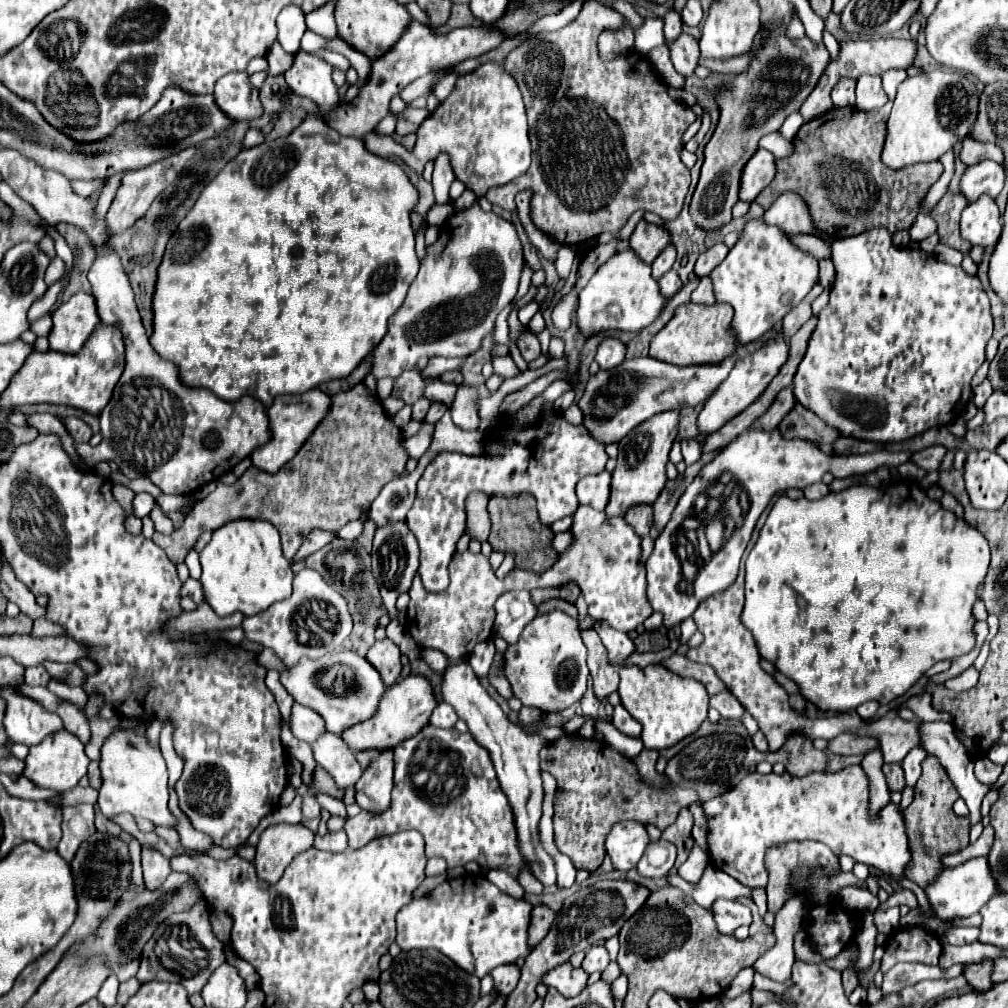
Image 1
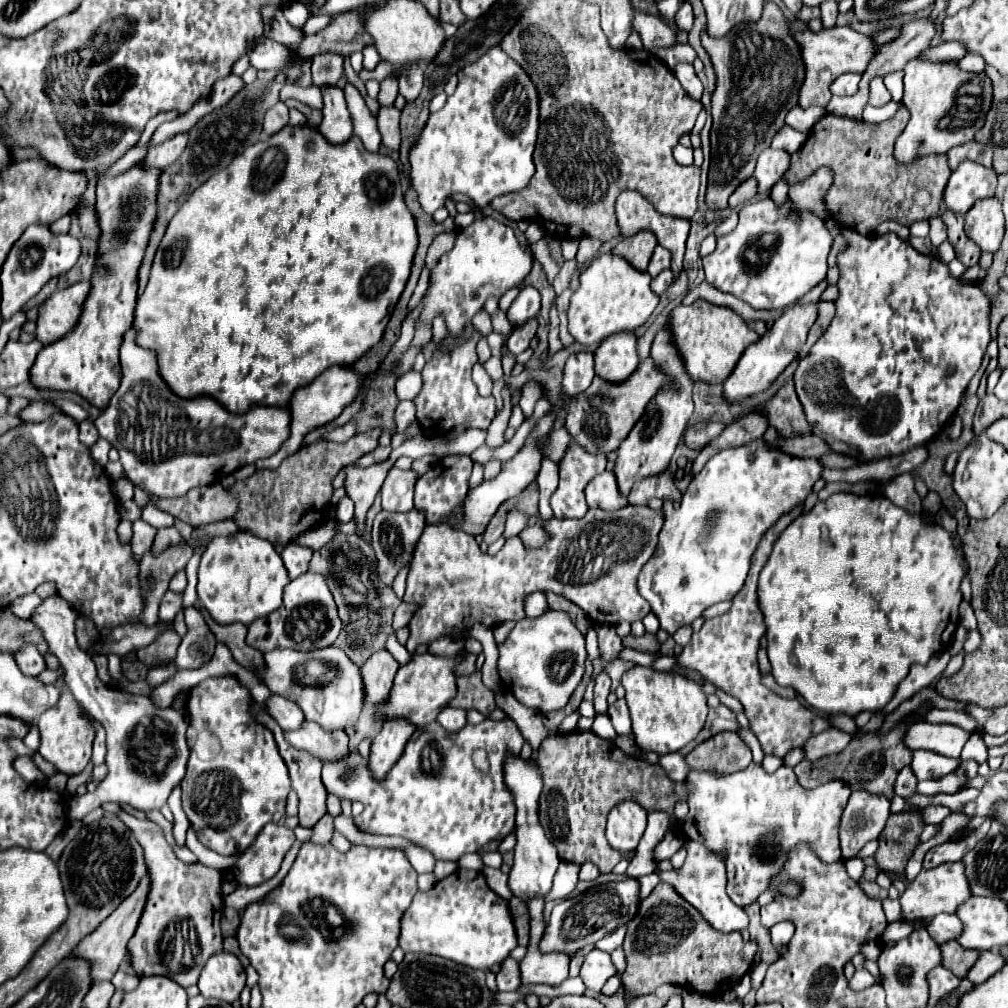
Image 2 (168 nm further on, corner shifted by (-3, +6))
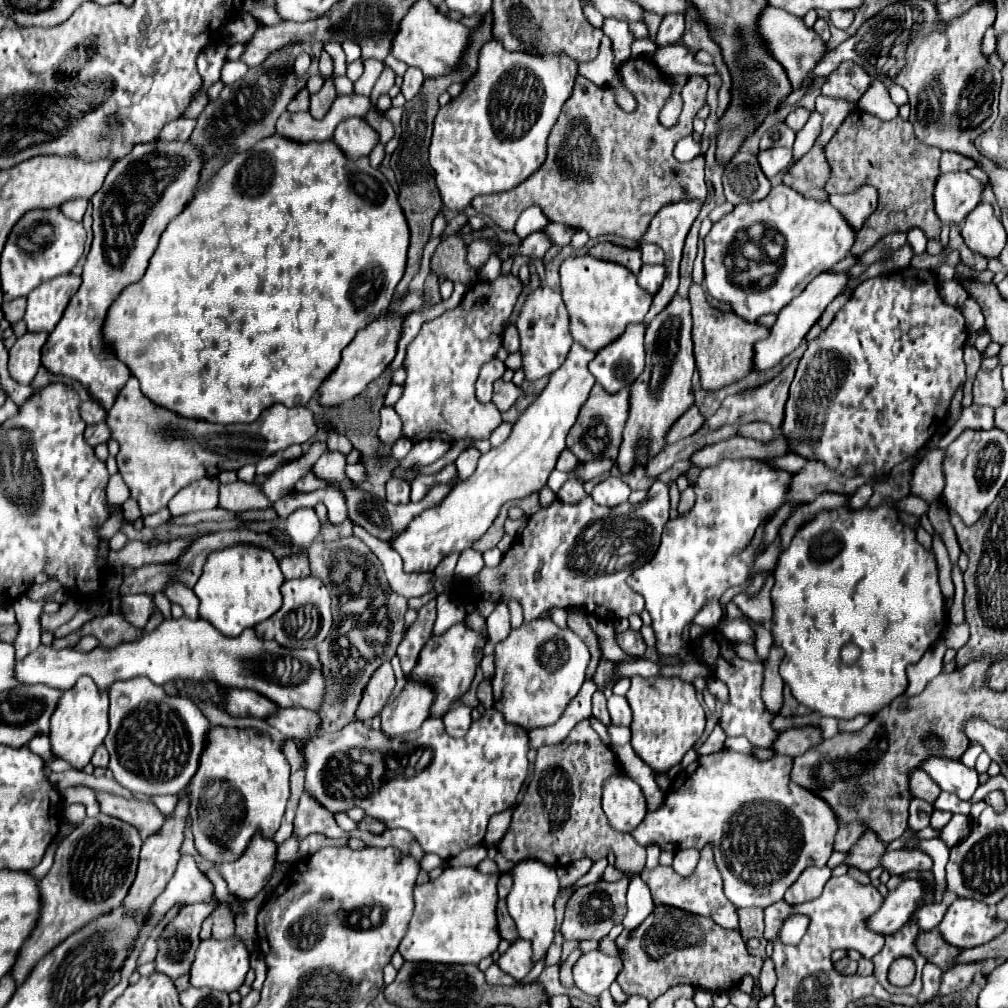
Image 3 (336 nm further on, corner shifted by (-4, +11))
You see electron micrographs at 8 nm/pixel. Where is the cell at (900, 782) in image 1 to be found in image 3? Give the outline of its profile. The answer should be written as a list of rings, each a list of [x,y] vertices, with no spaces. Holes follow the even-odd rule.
[[[915,770],[911,776],[911,792],[915,798],[921,798],[925,802],[935,802],[937,796],[941,794],[941,788],[933,782],[933,778],[923,772],[923,770]]]

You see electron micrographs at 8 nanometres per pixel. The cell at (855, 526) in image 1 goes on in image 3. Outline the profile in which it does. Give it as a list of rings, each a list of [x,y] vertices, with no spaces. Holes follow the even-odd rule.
[[[889,506],[875,510],[823,510],[813,522],[805,524],[781,554],[771,590],[771,632],[775,644],[785,650],[779,672],[793,696],[809,710],[837,720],[851,720],[859,714],[871,716],[901,696],[907,688],[905,668],[919,662],[947,626],[943,594],[935,572],[933,554],[923,550],[915,540],[915,532]],[[849,642],[861,648],[861,656],[845,666],[839,652]]]

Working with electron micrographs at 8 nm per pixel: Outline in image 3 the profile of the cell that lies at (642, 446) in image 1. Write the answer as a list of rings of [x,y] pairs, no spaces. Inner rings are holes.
[[[679,294],[655,316],[655,320],[645,330],[645,350],[647,350],[647,366],[639,380],[631,384],[631,408],[629,418],[623,428],[623,444],[619,450],[617,464],[621,472],[629,472],[635,464],[633,444],[635,440],[651,438],[649,458],[659,452],[665,444],[667,428],[689,408],[693,406],[693,388],[691,376],[695,370],[693,358],[693,342],[691,342],[691,306],[689,300]]]

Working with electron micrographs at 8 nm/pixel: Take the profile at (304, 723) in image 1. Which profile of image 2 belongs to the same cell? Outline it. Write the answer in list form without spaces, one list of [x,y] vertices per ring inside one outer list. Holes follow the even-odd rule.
[[[270,697],[268,701],[268,713],[278,721],[278,725],[284,729],[284,731],[294,731],[294,729],[300,729],[302,723],[306,721],[302,709],[290,701],[288,697]]]

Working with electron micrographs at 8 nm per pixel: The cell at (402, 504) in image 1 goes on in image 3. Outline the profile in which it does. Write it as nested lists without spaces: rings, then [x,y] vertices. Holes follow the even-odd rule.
[[[391,478],[387,482],[387,500],[393,504],[407,504],[409,502],[409,484],[401,478]]]

